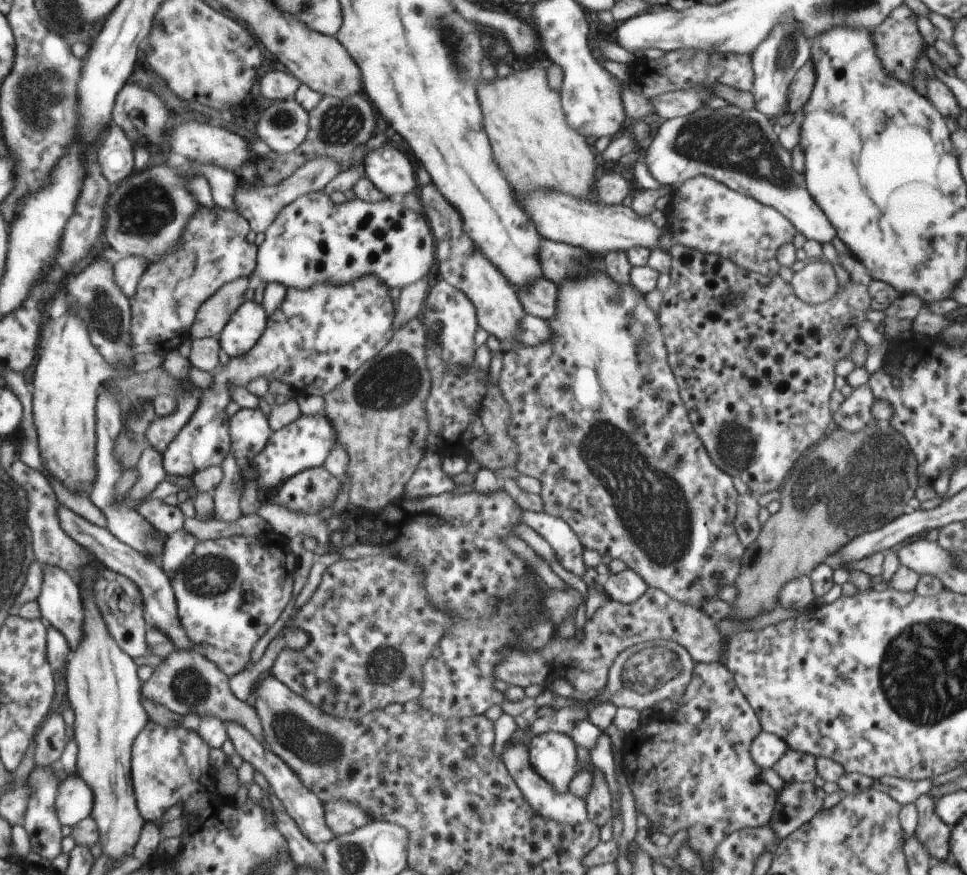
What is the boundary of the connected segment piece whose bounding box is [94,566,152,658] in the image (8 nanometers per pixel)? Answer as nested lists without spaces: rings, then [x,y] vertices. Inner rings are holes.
[[[108,566],[106,570],[100,574],[98,582],[96,582],[96,602],[102,610],[102,614],[106,616],[106,622],[114,634],[114,638],[118,640],[118,644],[134,658],[144,658],[152,653],[150,644],[148,644],[148,632],[150,626],[144,618],[144,594],[140,590],[140,586],[128,576],[113,571]]]

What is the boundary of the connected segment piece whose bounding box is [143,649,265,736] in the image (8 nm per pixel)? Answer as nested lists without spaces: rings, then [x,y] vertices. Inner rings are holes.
[[[177,649],[172,656],[154,668],[153,676],[145,681],[143,695],[170,710],[182,714],[200,714],[201,717],[218,716],[225,723],[242,722],[254,736],[265,734],[260,713],[256,707],[240,700],[232,690],[231,676],[228,676],[216,662],[206,658],[196,650]]]

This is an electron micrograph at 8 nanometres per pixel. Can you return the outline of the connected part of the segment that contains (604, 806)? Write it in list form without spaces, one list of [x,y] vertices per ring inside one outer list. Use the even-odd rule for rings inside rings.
[[[598,766],[594,767],[592,775],[590,794],[585,800],[588,820],[594,822],[598,828],[602,828],[613,815],[613,800],[609,783],[606,782],[604,774],[598,770]]]

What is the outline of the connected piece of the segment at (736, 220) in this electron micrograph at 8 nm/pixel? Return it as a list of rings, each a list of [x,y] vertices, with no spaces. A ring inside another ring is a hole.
[[[702,174],[674,189],[666,216],[675,242],[702,251],[702,254],[730,259],[746,270],[770,278],[778,276],[781,266],[777,253],[782,246],[792,243],[797,229],[781,211]]]

